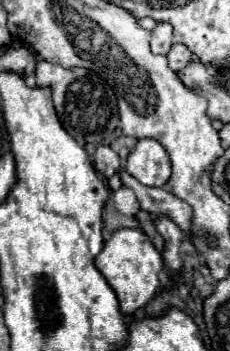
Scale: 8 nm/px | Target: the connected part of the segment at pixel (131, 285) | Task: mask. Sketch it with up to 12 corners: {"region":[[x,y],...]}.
{"region":[[140,229],[114,231],[94,263],[122,315],[160,291],[164,261]]}

